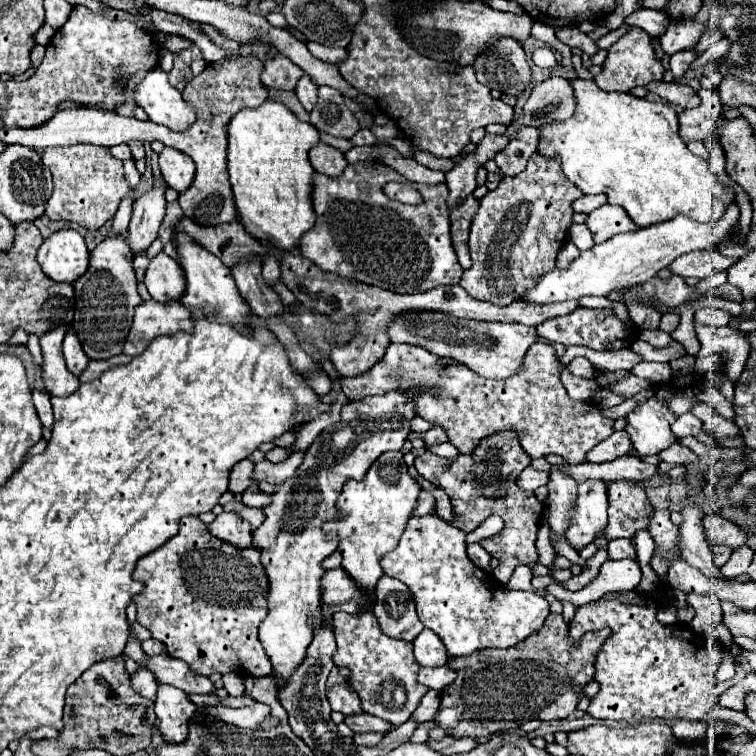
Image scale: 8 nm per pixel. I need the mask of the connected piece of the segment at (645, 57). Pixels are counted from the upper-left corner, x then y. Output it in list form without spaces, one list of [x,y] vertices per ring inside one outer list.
[[[632,26],[616,44],[608,48],[608,58],[602,64],[602,72],[596,74],[594,82],[600,90],[616,90],[616,92],[630,92],[634,86],[646,86],[650,82],[660,82],[664,78],[664,66],[656,60],[652,38],[646,30]]]

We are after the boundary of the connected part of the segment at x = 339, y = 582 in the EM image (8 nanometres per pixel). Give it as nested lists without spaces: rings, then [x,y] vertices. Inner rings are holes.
[[[342,568],[328,570],[320,578],[320,588],[322,588],[322,616],[324,624],[332,628],[332,614],[334,612],[348,612],[354,614],[358,612],[364,604],[368,604],[368,598],[362,590],[356,590],[356,584],[348,574],[344,574]]]

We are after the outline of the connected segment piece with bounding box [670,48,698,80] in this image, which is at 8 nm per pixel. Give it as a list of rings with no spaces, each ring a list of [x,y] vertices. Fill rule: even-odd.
[[[690,48],[690,50],[678,52],[678,54],[674,54],[674,56],[670,58],[670,68],[672,68],[672,74],[674,74],[676,80],[680,80],[680,78],[684,76],[684,72],[686,72],[688,66],[696,60],[696,56],[698,56],[698,52],[696,52],[694,48]]]

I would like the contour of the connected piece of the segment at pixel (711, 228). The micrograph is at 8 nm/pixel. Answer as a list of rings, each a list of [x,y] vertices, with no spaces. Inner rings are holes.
[[[730,204],[718,222],[700,224],[688,216],[676,216],[672,220],[640,228],[634,234],[616,234],[610,240],[596,244],[592,250],[582,252],[580,258],[576,258],[568,270],[554,268],[552,272],[544,274],[544,278],[540,278],[540,282],[536,282],[536,286],[528,290],[522,300],[546,304],[572,298],[578,300],[582,296],[608,296],[610,292],[622,290],[624,286],[648,282],[652,276],[656,276],[658,270],[668,268],[678,256],[694,250],[714,248],[724,242],[736,228],[738,218],[740,208],[736,204]]]

